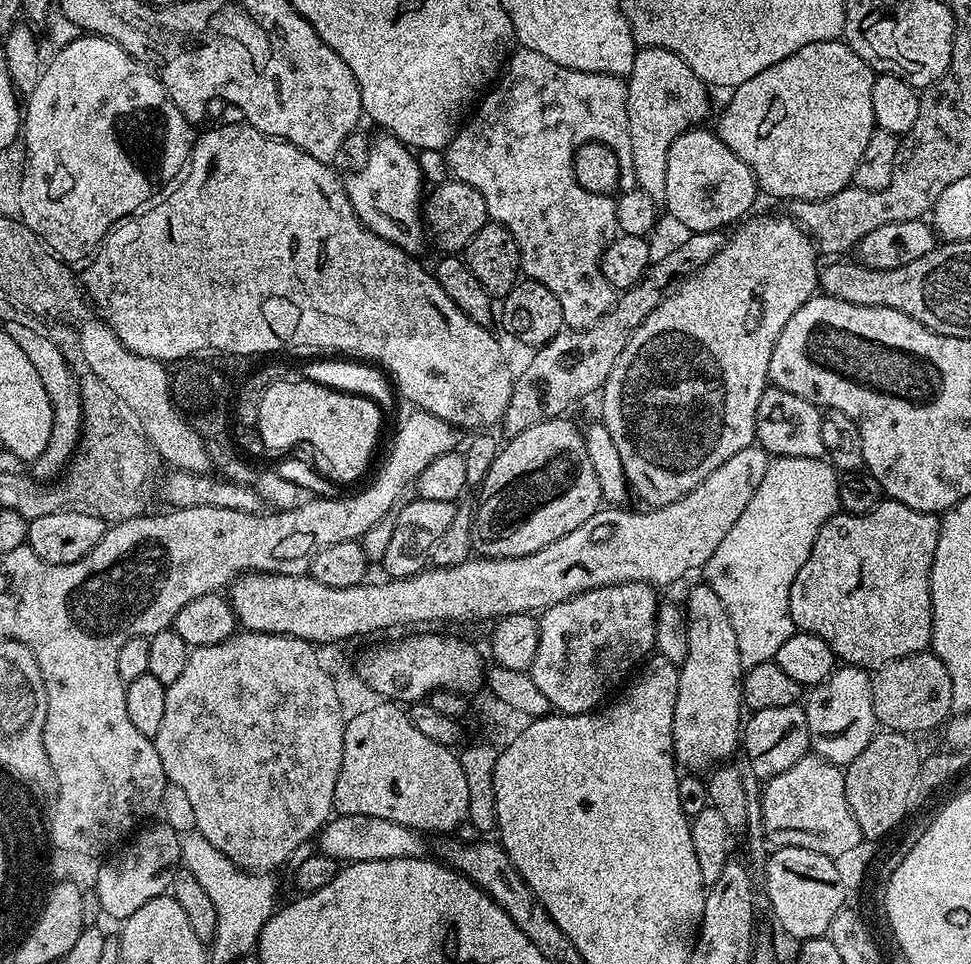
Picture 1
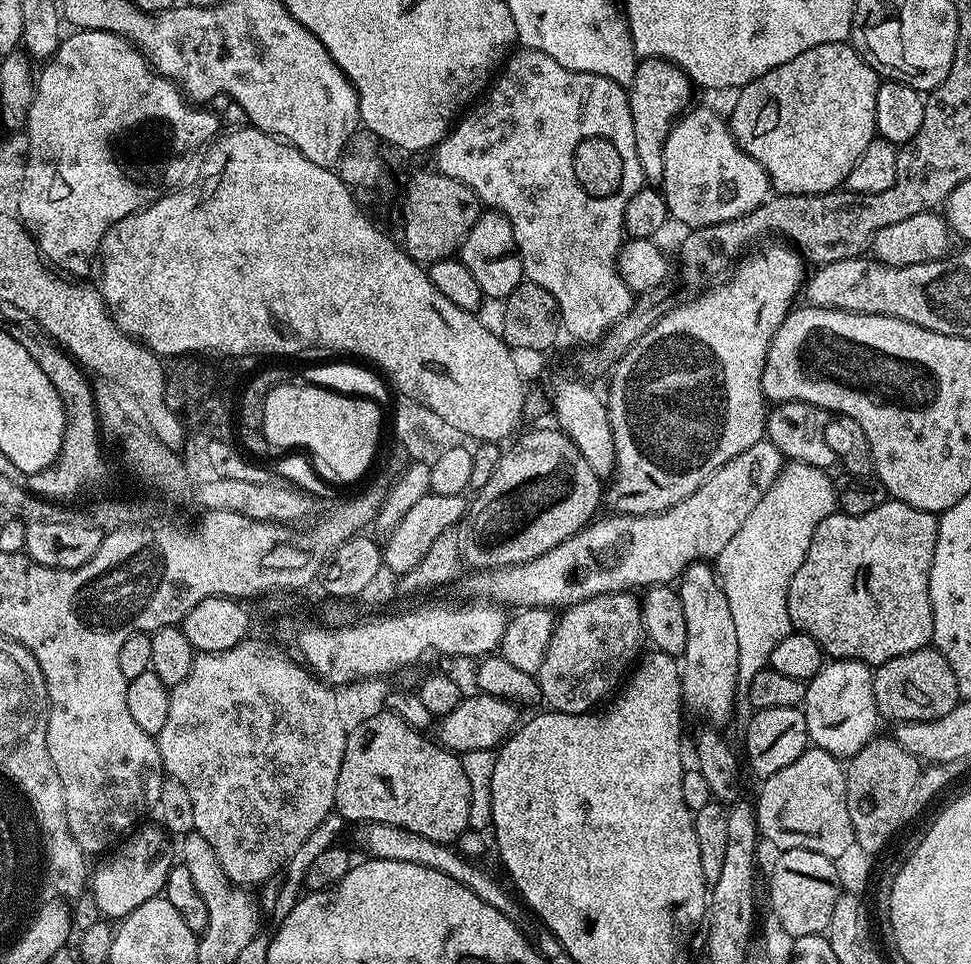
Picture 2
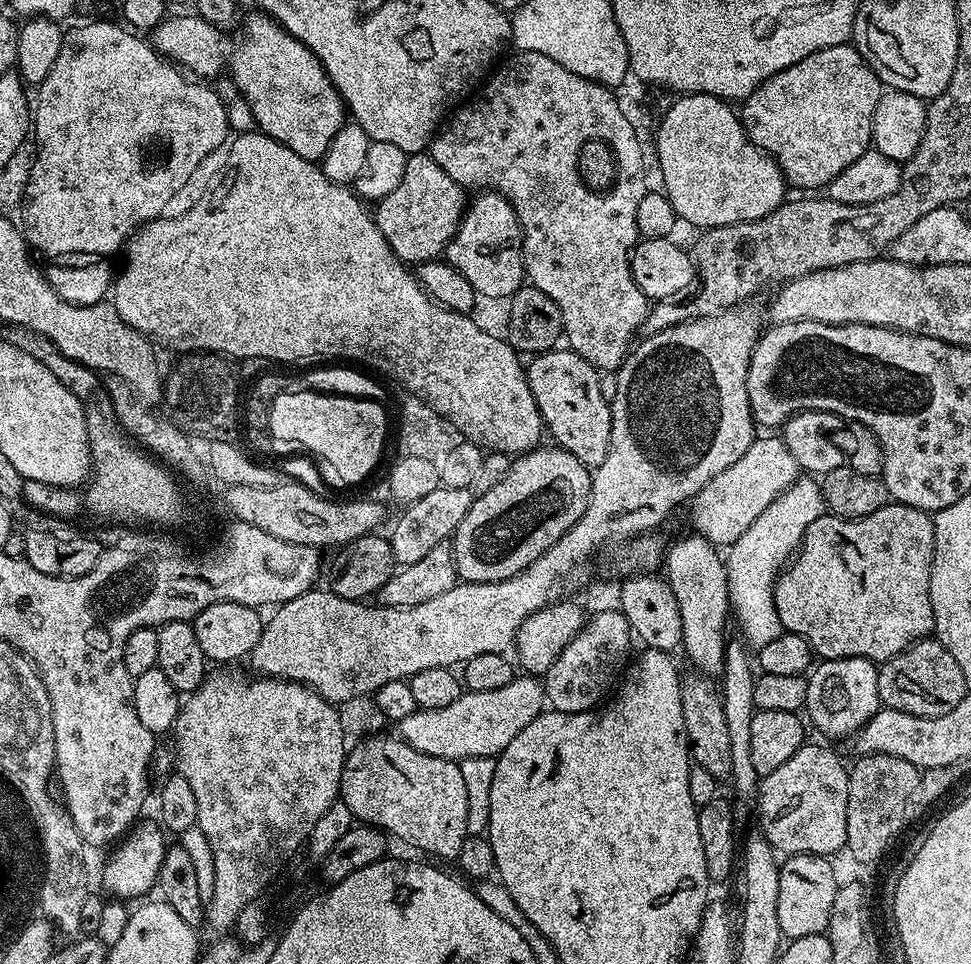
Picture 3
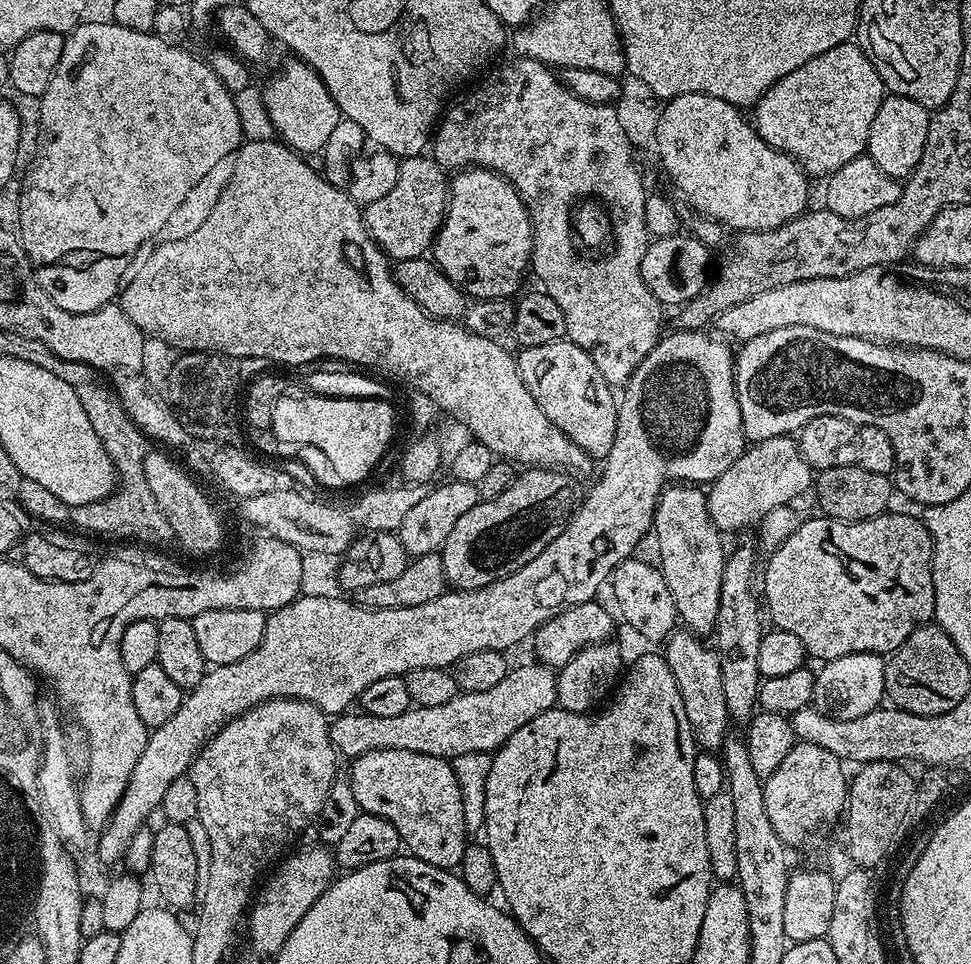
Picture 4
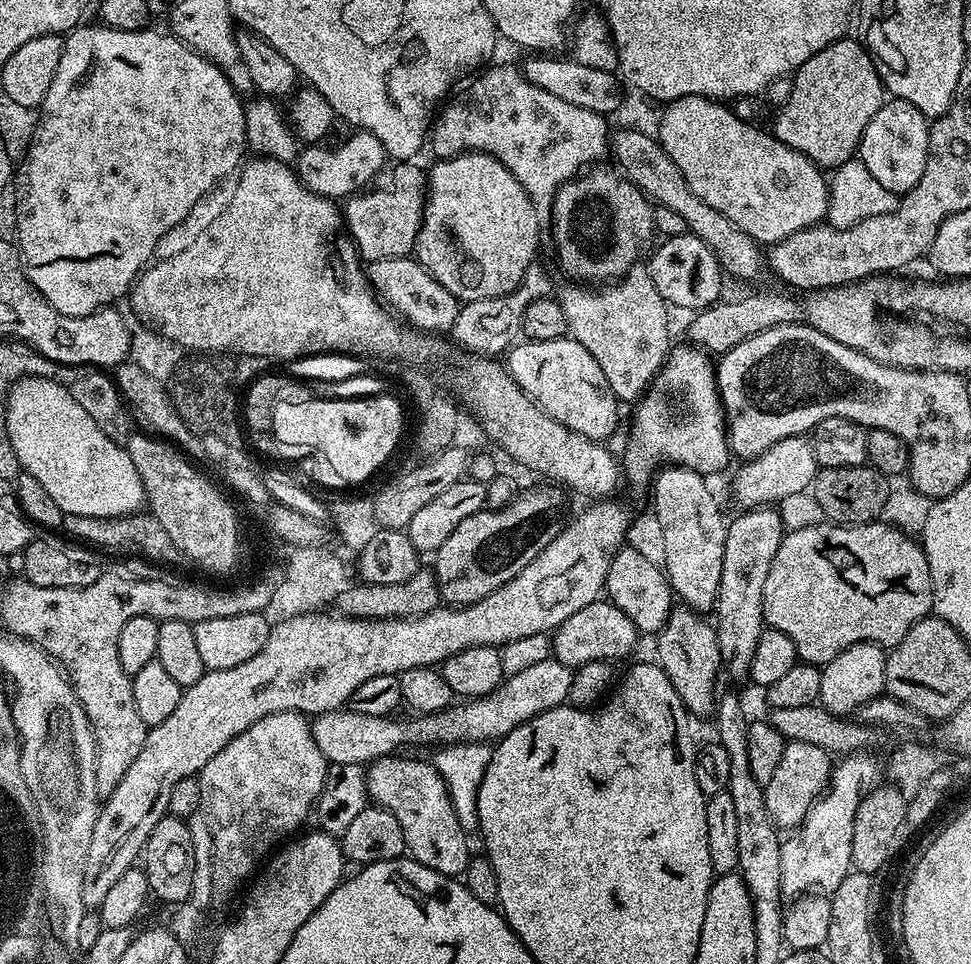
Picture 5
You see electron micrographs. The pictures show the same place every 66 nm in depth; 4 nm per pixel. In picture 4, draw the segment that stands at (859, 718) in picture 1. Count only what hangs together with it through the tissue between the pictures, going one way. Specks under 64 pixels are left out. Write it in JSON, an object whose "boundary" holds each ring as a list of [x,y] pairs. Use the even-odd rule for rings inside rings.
{"boundary":[[[859,652],[821,663],[816,672],[812,704],[822,714],[839,720],[862,718],[862,714],[870,714],[870,710],[881,707],[885,699],[885,663],[885,657],[875,652]]]}

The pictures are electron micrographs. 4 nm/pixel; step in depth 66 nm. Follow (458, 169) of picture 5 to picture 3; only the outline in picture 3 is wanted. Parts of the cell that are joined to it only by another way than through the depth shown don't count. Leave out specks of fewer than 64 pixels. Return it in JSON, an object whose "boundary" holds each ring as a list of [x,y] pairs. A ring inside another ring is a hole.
{"boundary":[[[491,190],[479,193],[476,201],[467,205],[462,222],[446,249],[449,264],[474,286],[477,297],[489,296],[503,301],[511,298],[525,283],[524,235],[518,222],[518,214],[506,197]]]}

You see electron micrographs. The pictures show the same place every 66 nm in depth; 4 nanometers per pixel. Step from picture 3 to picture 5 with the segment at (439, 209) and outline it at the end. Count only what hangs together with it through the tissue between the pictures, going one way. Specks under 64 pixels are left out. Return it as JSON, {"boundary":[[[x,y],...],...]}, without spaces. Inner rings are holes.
{"boundary":[[[400,162],[395,167],[381,188],[353,195],[347,201],[348,209],[345,207],[342,212],[346,232],[352,235],[353,242],[360,247],[359,255],[368,262],[381,257],[406,256],[416,247],[426,203],[426,172],[416,162]]]}

